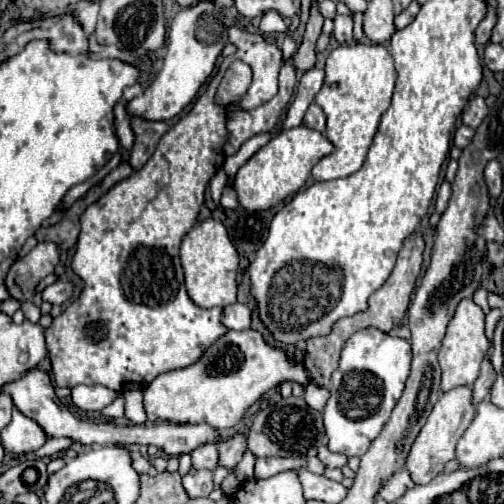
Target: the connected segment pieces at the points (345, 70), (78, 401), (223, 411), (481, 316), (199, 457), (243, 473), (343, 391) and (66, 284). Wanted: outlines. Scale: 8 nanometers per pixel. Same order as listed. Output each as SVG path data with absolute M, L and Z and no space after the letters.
M355 43L351 47L341 45L331 51L325 65L325 83L315 97L315 103L327 115L327 139L335 145L335 151L323 157L311 171L315 181L331 181L355 173L367 155L367 149L375 137L383 111L391 105L391 93L395 87L393 57L383 45Z
M77 385L71 391L73 403L83 411L100 411L117 397L115 391L101 385Z
M255 329L229 331L213 343L199 363L187 369L159 375L143 389L143 405L152 422L207 423L211 427L233 427L243 419L243 411L257 401L267 389L283 381L307 385L309 373L295 353L269 345Z
M461 299L453 319L447 325L447 333L443 345L439 349L439 363L441 363L441 391L449 391L459 385L473 385L479 375L481 361L485 359L485 351L489 349L489 339L485 335L485 313L473 299Z
M205 443L205 447L197 447L197 451L191 453L193 457L193 467L195 469L211 469L215 471L219 463L219 451L215 443Z
M247 453L235 467L235 475L239 481L249 481L253 477L253 465L255 465L255 457L251 453Z
M367 327L351 335L341 351L339 367L331 377L331 397L323 409L329 449L347 457L361 457L389 421L397 399L405 389L411 369L411 345L393 333Z
M57 281L57 283L43 289L43 301L57 303L57 305L63 305L65 301L69 301L71 295L73 295L73 283L71 281Z

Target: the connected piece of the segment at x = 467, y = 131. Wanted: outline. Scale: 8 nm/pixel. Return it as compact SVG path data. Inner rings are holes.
M461 125L457 131L455 131L455 137L453 137L453 145L457 147L457 149L465 149L471 141L473 141L473 135L475 135L475 131L471 129L471 127L465 127L465 125Z

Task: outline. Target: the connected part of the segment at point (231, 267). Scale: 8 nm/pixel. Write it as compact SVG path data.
M205 219L197 223L181 243L181 265L185 273L185 285L189 297L199 307L227 307L237 299L237 273L239 273L239 253L233 247L227 229L221 221Z

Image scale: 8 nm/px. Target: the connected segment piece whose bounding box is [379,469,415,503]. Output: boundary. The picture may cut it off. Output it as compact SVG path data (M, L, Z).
M403 469L403 471L395 473L395 475L385 483L379 495L387 503L391 503L402 497L407 489L413 488L413 485L415 485L415 483L413 483L413 479L411 479L409 471L405 471L405 469Z

